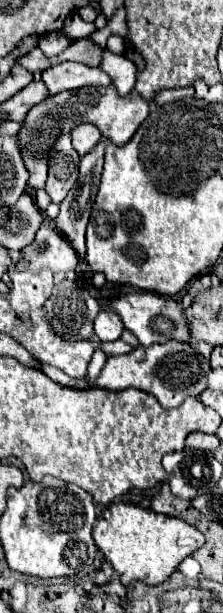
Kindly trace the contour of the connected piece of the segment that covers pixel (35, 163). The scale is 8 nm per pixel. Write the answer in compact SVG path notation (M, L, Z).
M84 86L78 90L68 90L68 92L60 92L56 96L48 96L42 104L36 104L34 108L30 108L28 116L26 116L26 124L18 134L20 140L20 148L22 148L22 156L24 156L24 164L30 172L30 180L28 184L32 188L44 188L46 184L46 170L48 170L48 154L50 148L56 140L56 136L60 134L60 130L72 130L72 126L76 124L94 124L102 136L114 144L126 144L136 128L144 122L144 118L150 112L150 104L138 96L136 90L132 90L128 96L120 96L116 86Z

